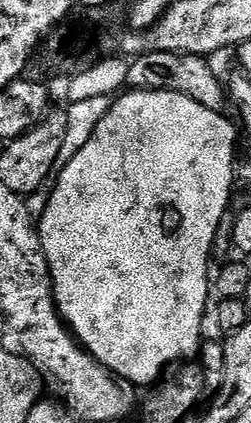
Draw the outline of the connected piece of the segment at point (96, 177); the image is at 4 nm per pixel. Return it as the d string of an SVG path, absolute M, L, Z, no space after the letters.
M130 89L123 92L98 123L88 143L80 148L67 166L60 169L56 177L58 186L49 190L46 210L36 225L42 250L50 264L54 302L58 304L62 320L86 352L92 354L115 377L135 387L153 386L171 367L187 359L197 358L194 356L202 345L202 320L206 317L206 304L212 298L210 252L214 249L218 228L226 217L226 208L230 205L230 188L234 185L234 125L222 115L219 110L196 103L196 99L188 99L188 95L172 91Z

